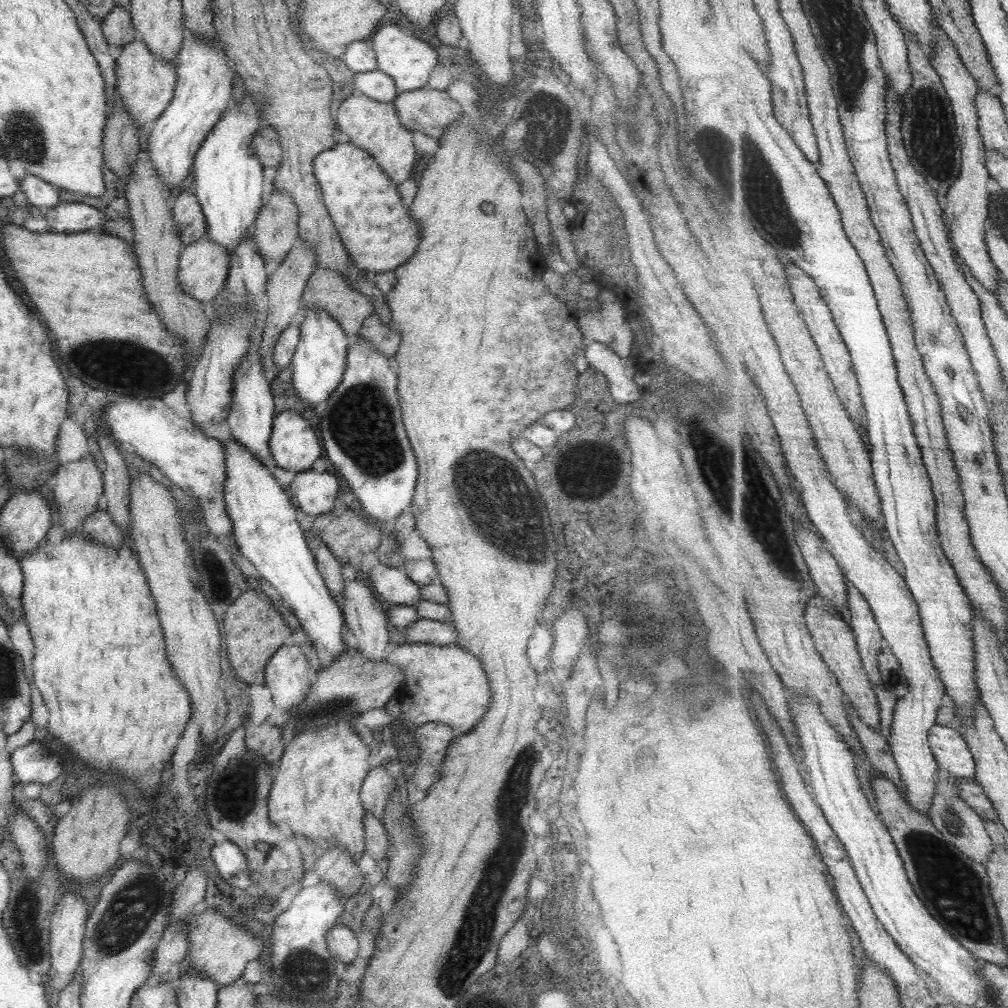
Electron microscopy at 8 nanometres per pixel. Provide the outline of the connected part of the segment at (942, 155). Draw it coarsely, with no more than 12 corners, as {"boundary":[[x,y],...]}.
{"boundary":[[913,33],[902,133],[944,199],[962,171],[952,100]]}

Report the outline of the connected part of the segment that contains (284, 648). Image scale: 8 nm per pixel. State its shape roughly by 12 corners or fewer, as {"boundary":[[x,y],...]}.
{"boundary":[[288,640],[265,664],[262,686],[286,714],[314,673]]}

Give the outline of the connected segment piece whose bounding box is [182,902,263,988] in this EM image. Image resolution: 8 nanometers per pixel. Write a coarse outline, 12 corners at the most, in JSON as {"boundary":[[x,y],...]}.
{"boundary":[[204,902],[185,926],[182,971],[218,988],[241,977],[262,943]]}

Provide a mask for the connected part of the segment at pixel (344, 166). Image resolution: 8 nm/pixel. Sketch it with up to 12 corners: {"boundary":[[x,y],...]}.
{"boundary":[[364,151],[312,160],[355,268],[392,271],[417,246],[397,186]]}

